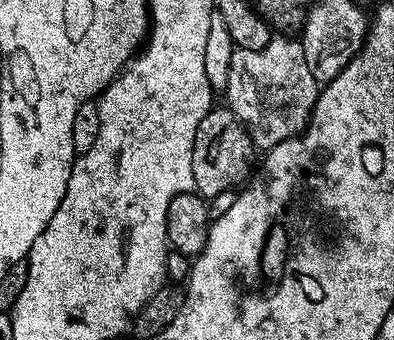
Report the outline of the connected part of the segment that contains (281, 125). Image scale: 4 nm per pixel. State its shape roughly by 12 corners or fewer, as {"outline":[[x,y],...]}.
{"outline":[[303,44],[236,49],[226,105],[260,151],[300,136],[322,85]]}

